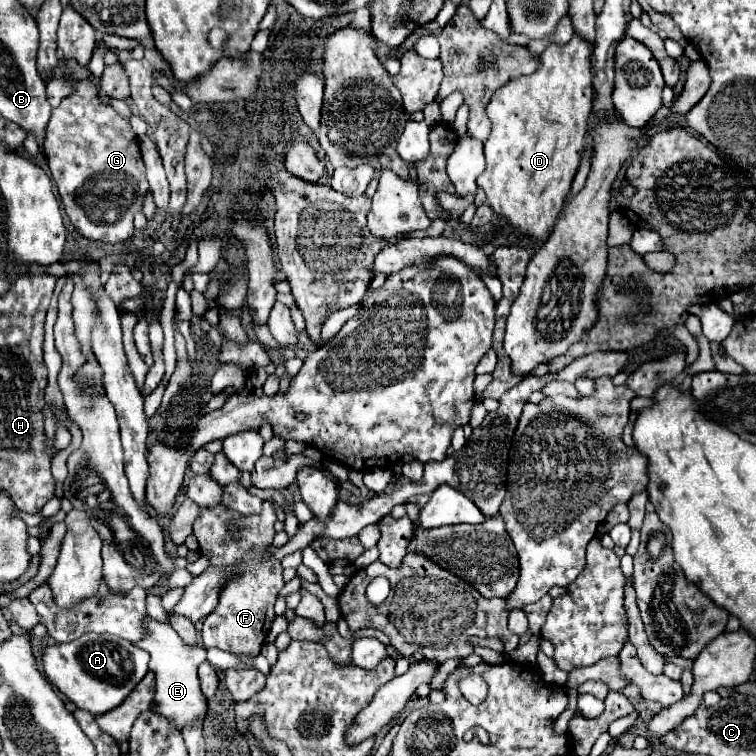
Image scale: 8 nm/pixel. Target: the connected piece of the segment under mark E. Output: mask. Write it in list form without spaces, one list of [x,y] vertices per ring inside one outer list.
[[[150,617],[144,621],[148,629],[148,637],[138,641],[136,647],[150,653],[150,671],[156,673],[156,695],[154,701],[158,703],[156,713],[168,717],[174,727],[182,729],[186,723],[204,717],[208,703],[206,697],[200,691],[198,681],[198,665],[206,661],[206,649],[204,647],[188,647],[178,633],[170,627],[170,623],[158,623]]]

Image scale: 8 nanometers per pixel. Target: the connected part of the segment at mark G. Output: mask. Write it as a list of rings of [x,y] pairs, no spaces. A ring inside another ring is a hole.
[[[90,81],[78,83],[76,91],[68,95],[50,117],[46,125],[44,153],[48,159],[48,167],[52,179],[58,187],[62,205],[72,225],[88,239],[104,241],[104,243],[120,243],[126,241],[134,233],[134,213],[142,209],[142,197],[148,191],[146,167],[142,161],[138,137],[134,135],[130,123],[122,119],[110,105],[102,105],[98,101],[96,85]]]

